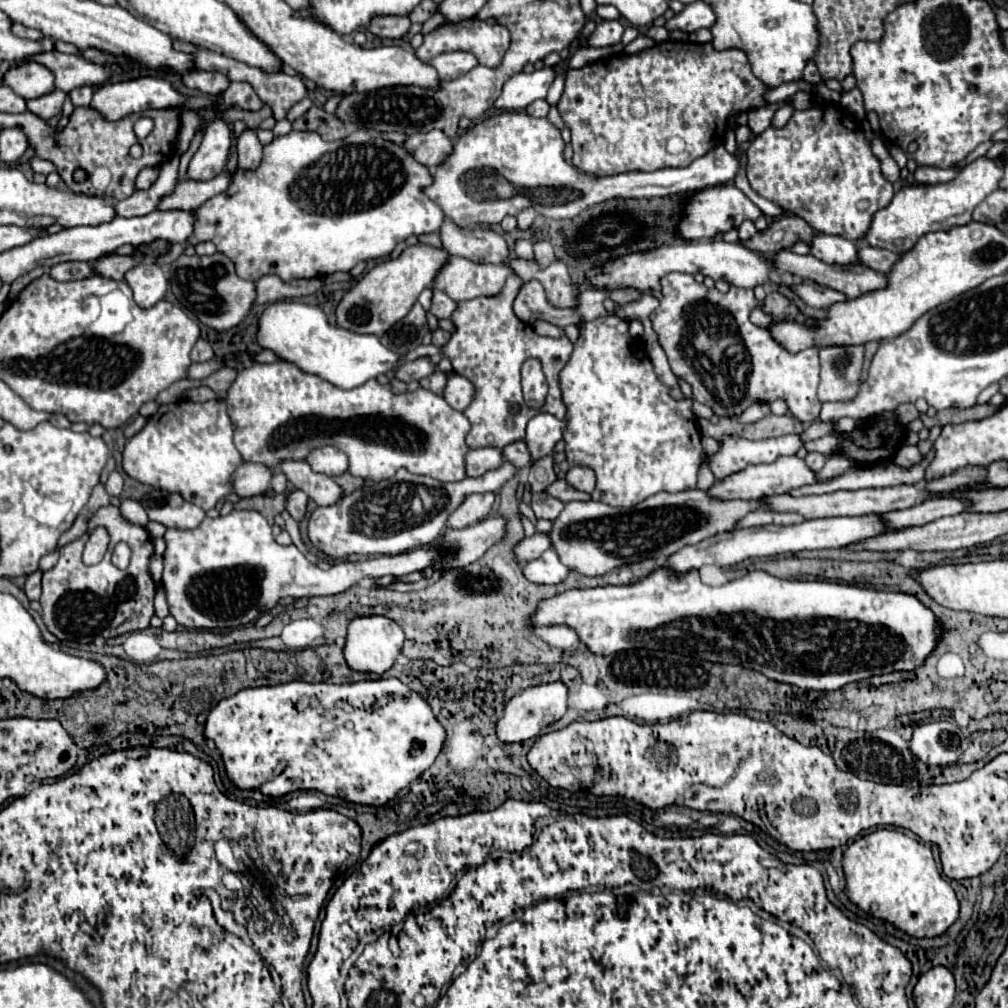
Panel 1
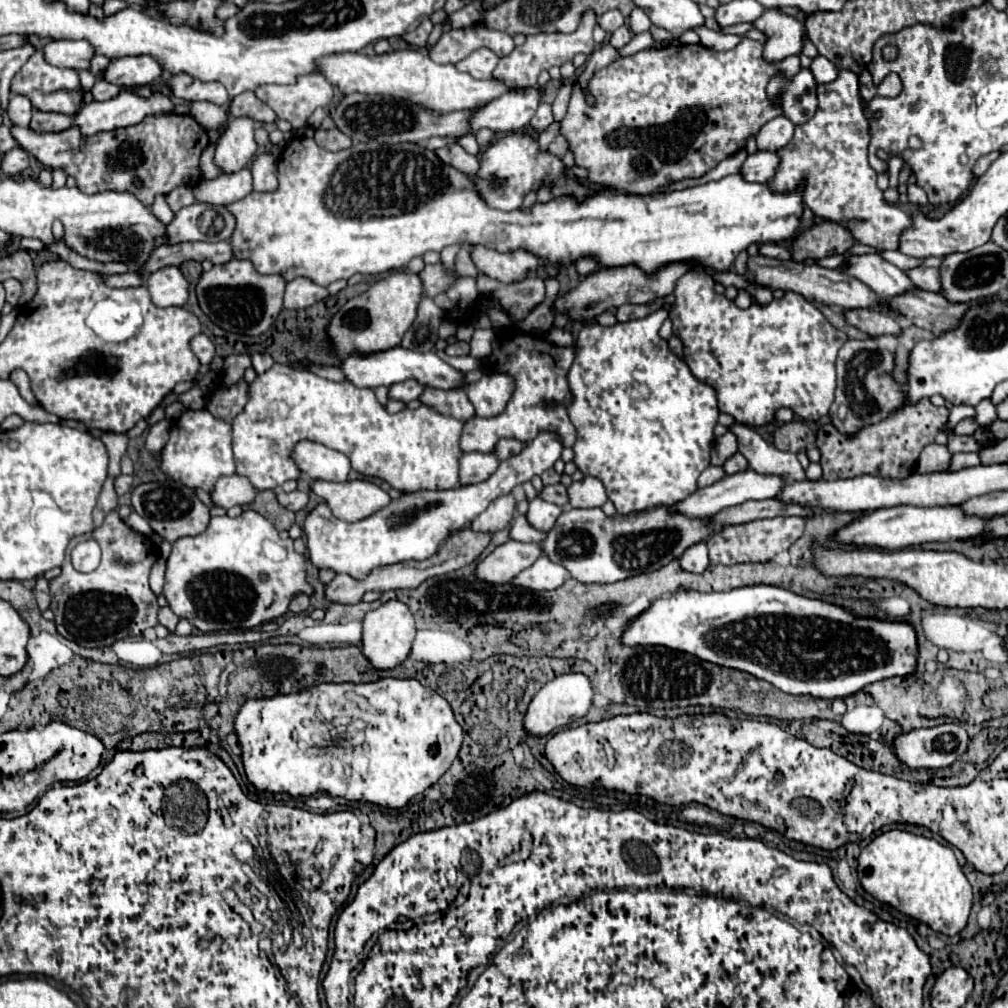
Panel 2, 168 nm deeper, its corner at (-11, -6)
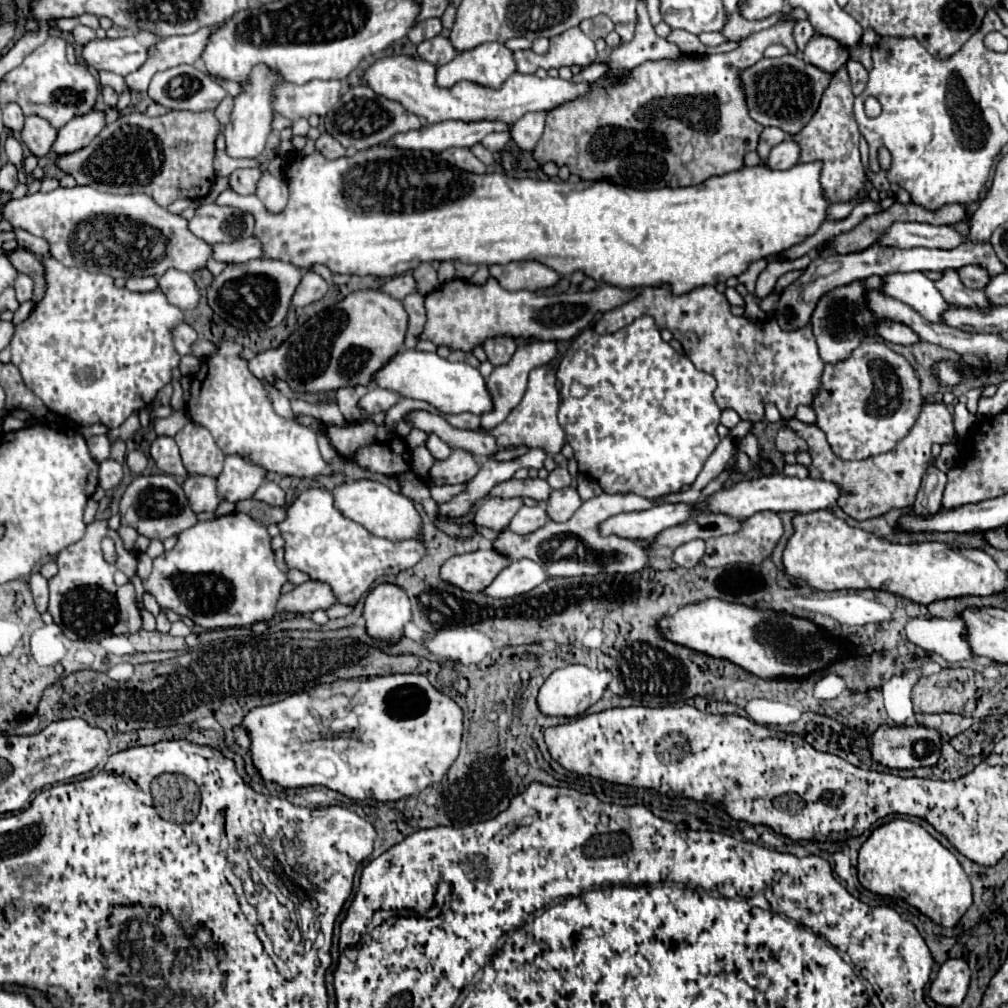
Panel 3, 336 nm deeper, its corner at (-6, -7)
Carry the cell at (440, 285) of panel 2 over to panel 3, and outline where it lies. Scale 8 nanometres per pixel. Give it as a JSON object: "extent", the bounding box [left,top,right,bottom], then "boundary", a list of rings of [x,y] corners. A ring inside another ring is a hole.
{"extent":[382,272,418,300],"boundary":[[[410,272],[386,280],[386,284],[382,286],[382,290],[388,292],[390,296],[398,298],[398,300],[404,300],[404,298],[406,298],[408,294],[412,294],[412,292],[418,292],[418,288],[416,288],[416,280],[414,280],[414,276],[412,276]]]}

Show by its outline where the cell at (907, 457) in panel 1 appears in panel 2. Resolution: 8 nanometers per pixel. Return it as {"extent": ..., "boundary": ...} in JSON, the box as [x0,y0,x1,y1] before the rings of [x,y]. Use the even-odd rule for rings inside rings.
{"extent":[949,451,981,471],"boundary":[[[979,451],[977,453],[955,453],[949,471],[959,471],[963,467],[973,467],[973,465],[979,465],[979,463],[981,463],[979,461]]]}

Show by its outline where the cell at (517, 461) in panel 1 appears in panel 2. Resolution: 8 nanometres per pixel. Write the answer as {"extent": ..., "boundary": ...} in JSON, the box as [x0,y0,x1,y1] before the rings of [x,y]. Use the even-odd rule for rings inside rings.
{"extent":[493,439,523,461],"boundary":[[[499,439],[497,445],[495,445],[495,449],[493,449],[493,453],[497,455],[497,459],[503,461],[503,459],[519,453],[521,449],[523,449],[523,443],[521,441],[515,441],[515,439]]]}

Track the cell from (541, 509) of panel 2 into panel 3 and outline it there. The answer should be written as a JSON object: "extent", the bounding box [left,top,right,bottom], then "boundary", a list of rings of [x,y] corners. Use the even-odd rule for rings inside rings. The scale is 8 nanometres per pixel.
{"extent":[510,504,548,534],"boundary":[[[538,504],[538,506],[522,506],[516,516],[510,522],[510,530],[516,534],[530,534],[538,528],[542,528],[548,522],[548,514],[546,514],[546,506]]]}

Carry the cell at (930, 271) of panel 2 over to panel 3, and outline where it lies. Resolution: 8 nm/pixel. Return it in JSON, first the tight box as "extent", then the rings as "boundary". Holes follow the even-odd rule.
{"extent":[934,270,990,308],"boundary":[[[944,270],[940,280],[934,282],[934,286],[938,286],[938,292],[942,294],[942,298],[946,298],[948,304],[964,306],[964,308],[988,308],[990,306],[986,294],[982,290],[966,288],[954,270]]]}

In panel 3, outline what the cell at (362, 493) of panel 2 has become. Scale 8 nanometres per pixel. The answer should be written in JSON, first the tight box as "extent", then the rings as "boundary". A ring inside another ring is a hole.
{"extent":[332,480,422,540],"boundary":[[[346,480],[344,484],[336,486],[332,490],[334,496],[334,506],[336,510],[362,524],[366,530],[370,530],[376,536],[388,538],[388,540],[404,540],[404,538],[414,538],[422,530],[422,520],[414,508],[414,504],[402,496],[392,492],[388,486],[372,480]]]}

